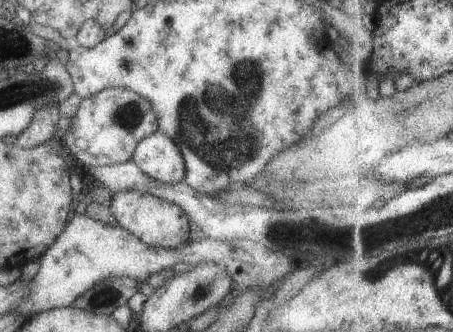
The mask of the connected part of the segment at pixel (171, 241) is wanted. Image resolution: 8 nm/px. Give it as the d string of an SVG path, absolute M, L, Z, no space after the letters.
M119 190L111 195L108 207L116 220L115 224L147 246L174 249L183 244L189 236L190 222L182 208L150 194L141 194L135 190Z

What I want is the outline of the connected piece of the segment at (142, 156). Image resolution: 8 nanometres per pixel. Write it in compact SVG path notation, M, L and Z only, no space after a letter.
M158 130L139 141L130 160L143 174L163 184L185 180L185 166L179 148L169 136Z

